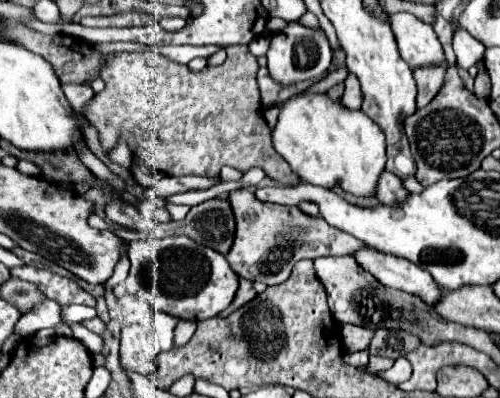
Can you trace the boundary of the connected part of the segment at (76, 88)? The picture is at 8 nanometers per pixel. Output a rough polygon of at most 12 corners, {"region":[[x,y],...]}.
{"region":[[61,84],[75,112],[95,96],[89,84]]}

